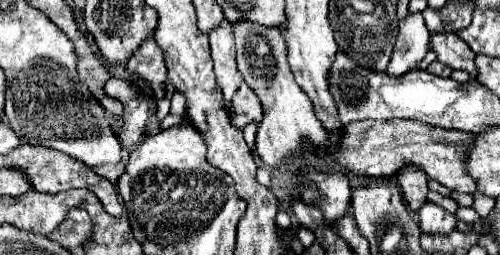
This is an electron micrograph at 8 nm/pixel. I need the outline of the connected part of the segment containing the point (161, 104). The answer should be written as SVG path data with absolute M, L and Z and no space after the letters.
M149 38L141 44L141 48L137 48L137 52L133 52L127 66L133 76L139 76L149 82L157 100L157 116L159 120L163 120L169 114L171 96L175 92L173 84L169 84L163 50L157 48L157 42L153 38Z

